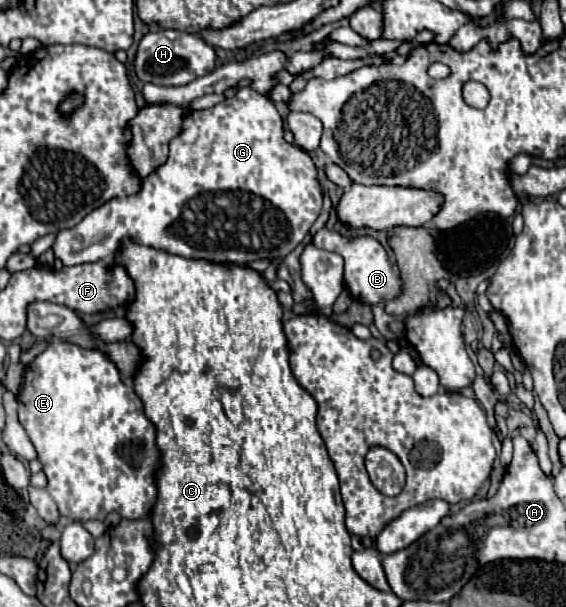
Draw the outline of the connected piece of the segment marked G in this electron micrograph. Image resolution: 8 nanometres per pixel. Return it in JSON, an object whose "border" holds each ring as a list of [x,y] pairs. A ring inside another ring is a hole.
{"border":[[[243,88],[233,98],[225,98],[223,102],[215,104],[209,110],[193,110],[193,112],[189,112],[183,118],[181,132],[169,144],[167,162],[163,166],[159,166],[157,170],[153,170],[153,174],[149,174],[145,178],[139,194],[133,194],[129,198],[113,198],[113,200],[105,202],[105,206],[99,206],[97,210],[89,212],[77,226],[73,226],[69,230],[61,230],[57,234],[53,250],[55,250],[55,256],[65,266],[75,266],[75,264],[113,258],[119,252],[119,248],[121,248],[121,240],[123,238],[131,238],[131,240],[135,240],[141,246],[149,246],[149,248],[155,248],[155,250],[165,250],[165,252],[179,254],[179,256],[185,256],[185,258],[207,260],[207,262],[217,262],[217,264],[239,264],[239,266],[243,266],[243,264],[249,264],[253,260],[261,260],[261,258],[273,260],[273,258],[283,258],[289,252],[293,252],[297,248],[297,244],[307,236],[309,228],[313,226],[313,222],[317,220],[321,210],[323,210],[323,188],[321,188],[321,184],[317,180],[317,168],[315,168],[313,160],[299,146],[285,142],[285,138],[283,138],[283,120],[279,116],[277,108],[273,106],[273,102],[269,98],[265,98],[263,94],[257,94],[253,88]]]}

